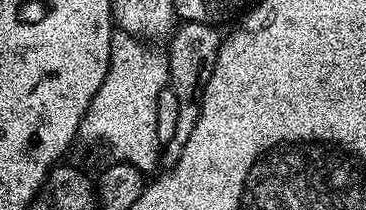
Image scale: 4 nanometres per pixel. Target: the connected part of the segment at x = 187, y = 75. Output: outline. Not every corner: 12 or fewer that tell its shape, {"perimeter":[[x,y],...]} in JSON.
{"perimeter":[[182,21],[169,36],[170,82],[180,105],[160,151],[169,169],[196,129],[202,88],[223,36]]}

